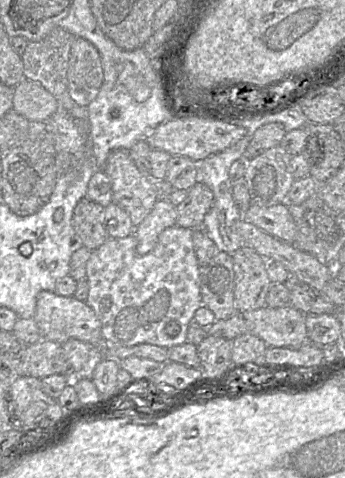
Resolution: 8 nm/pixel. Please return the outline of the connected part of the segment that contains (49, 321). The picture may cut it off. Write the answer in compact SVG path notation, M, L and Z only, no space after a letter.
M40 291L36 299L33 320L42 334L42 340L64 343L69 339L77 339L91 346L100 346L102 343L100 320L85 301L77 300L73 296L64 297L54 291Z

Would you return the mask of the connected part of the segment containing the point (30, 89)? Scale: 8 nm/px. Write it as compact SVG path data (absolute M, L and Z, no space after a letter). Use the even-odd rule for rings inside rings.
M23 78L14 87L13 109L28 120L46 121L58 108L58 99L37 81Z

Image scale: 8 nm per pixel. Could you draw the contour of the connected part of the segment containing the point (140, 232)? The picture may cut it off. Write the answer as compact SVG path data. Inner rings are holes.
M157 200L147 217L135 227L137 238L136 253L148 254L157 244L159 234L176 225L177 211L169 201Z

